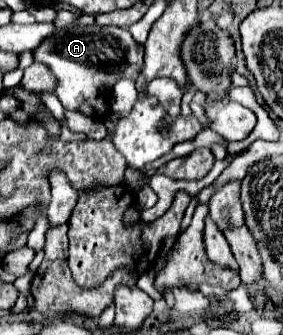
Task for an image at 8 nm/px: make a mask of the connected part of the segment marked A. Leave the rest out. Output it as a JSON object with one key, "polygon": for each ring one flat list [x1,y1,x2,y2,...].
{"polygon":[[71,23,45,37,39,47,33,49,33,59,51,69,53,77,57,79,53,91,63,107,79,109,83,99,91,95,101,97,103,91,111,91,119,79,127,77,135,81,143,69,143,45,139,45,123,27]]}

